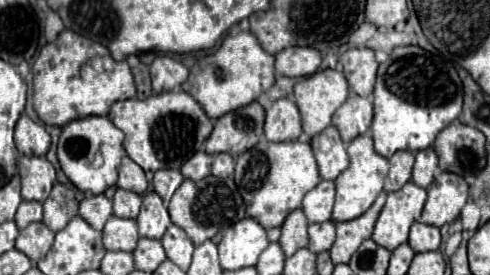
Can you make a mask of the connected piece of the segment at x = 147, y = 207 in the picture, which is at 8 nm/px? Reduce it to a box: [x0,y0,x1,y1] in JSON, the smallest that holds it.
[136,191,172,239]

